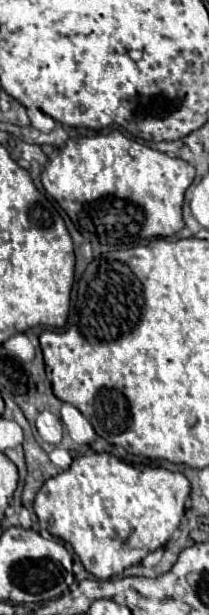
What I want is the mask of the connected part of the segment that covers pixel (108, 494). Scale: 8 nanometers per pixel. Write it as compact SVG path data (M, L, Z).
M101 452L79 456L67 470L49 478L33 506L39 526L71 544L87 572L111 578L167 544L181 524L189 490L189 480L181 472L133 466Z

